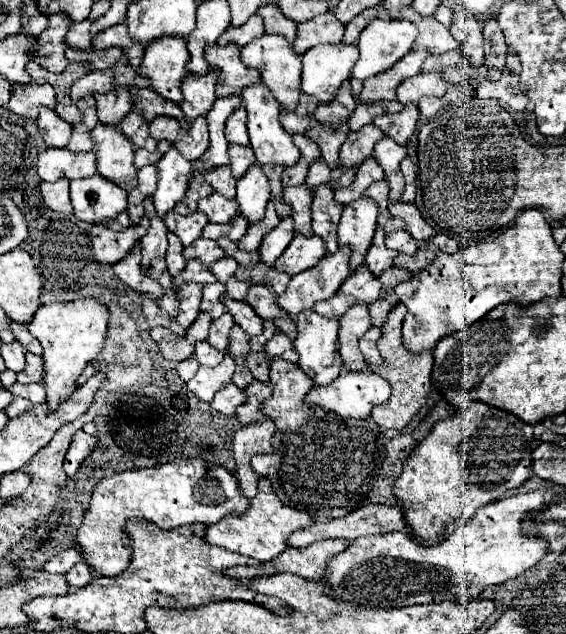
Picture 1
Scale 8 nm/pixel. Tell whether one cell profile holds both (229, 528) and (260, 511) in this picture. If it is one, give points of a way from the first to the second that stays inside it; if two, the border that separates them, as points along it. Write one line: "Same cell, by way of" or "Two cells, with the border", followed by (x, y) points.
Same cell, by way of (249, 531)

